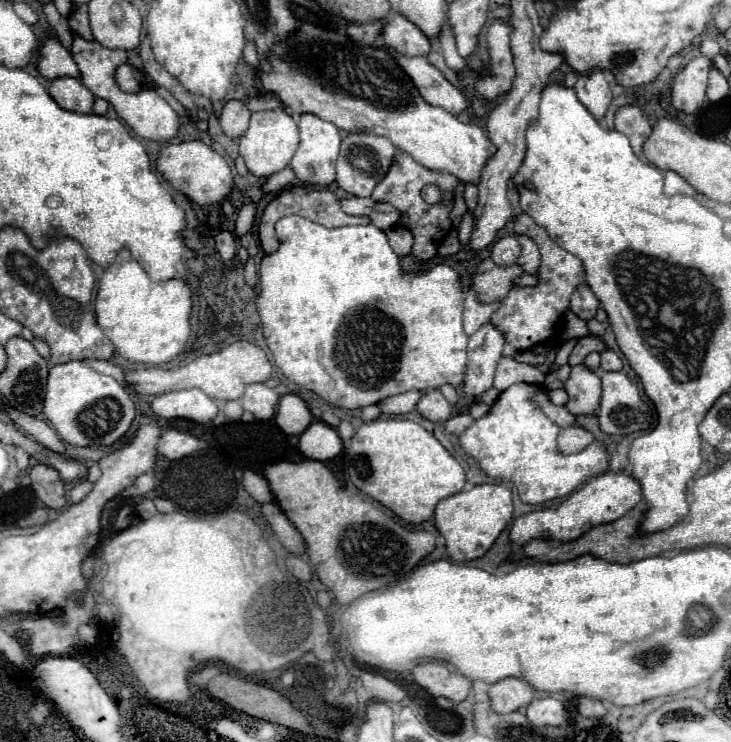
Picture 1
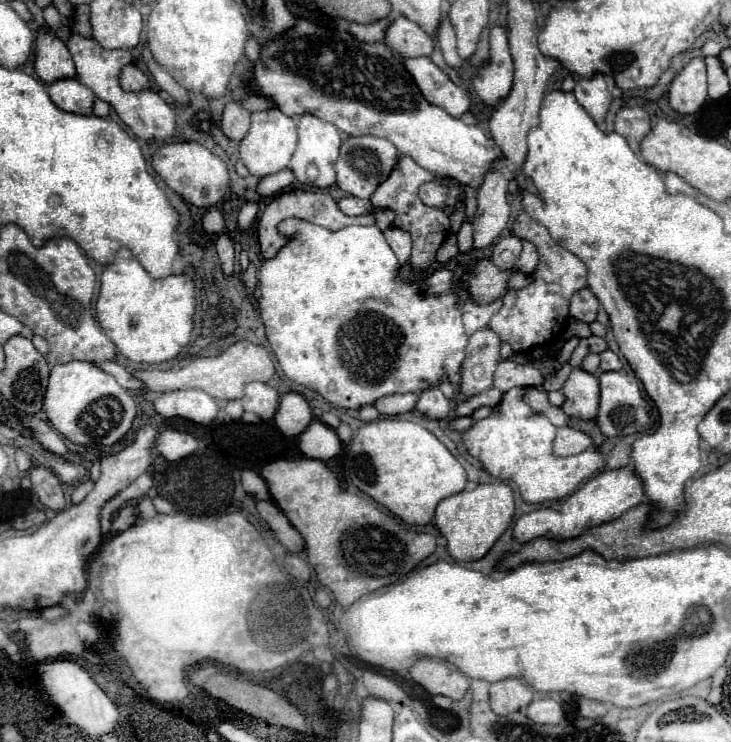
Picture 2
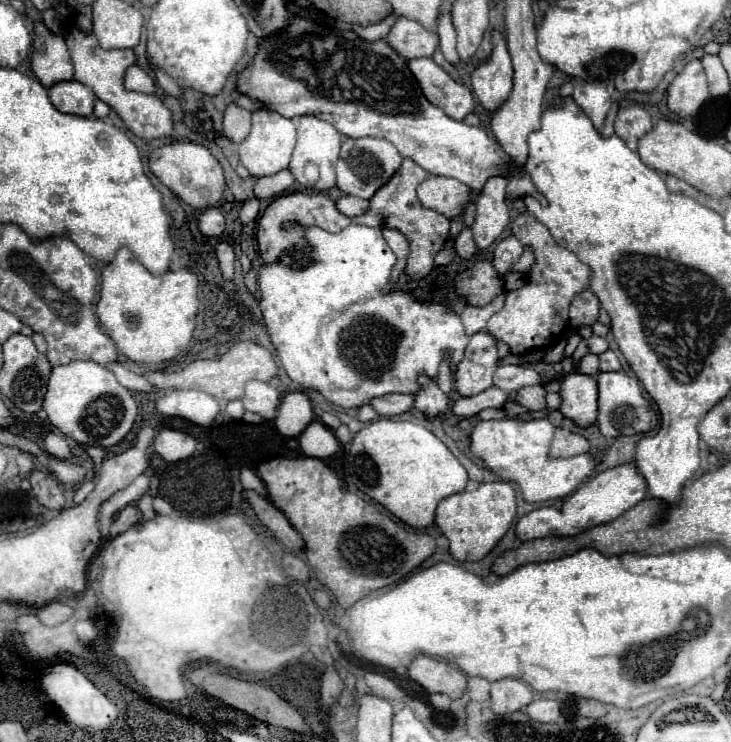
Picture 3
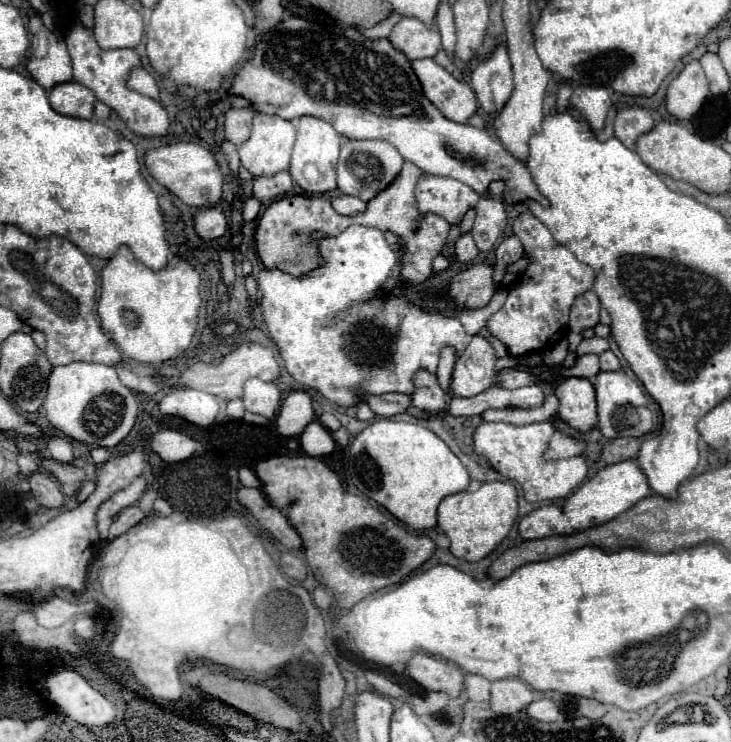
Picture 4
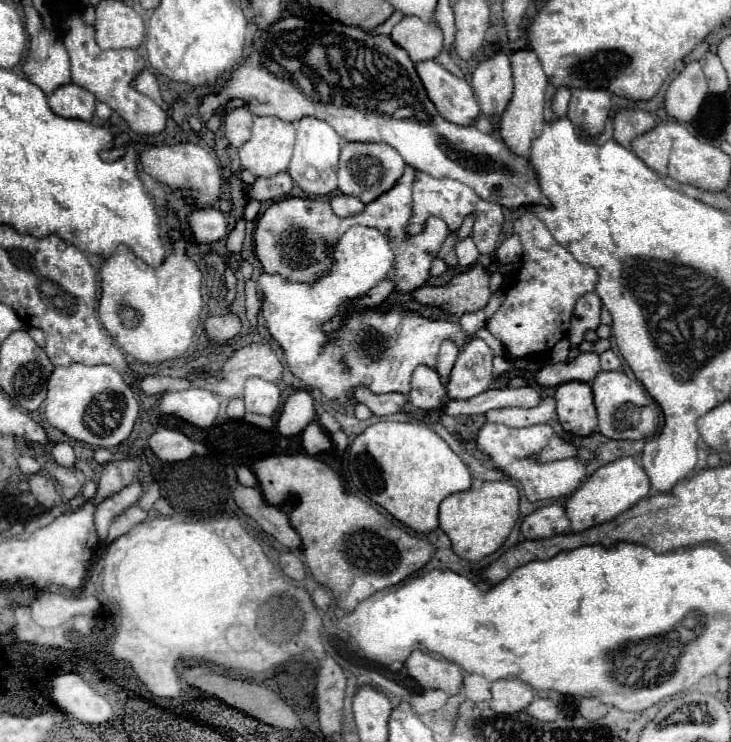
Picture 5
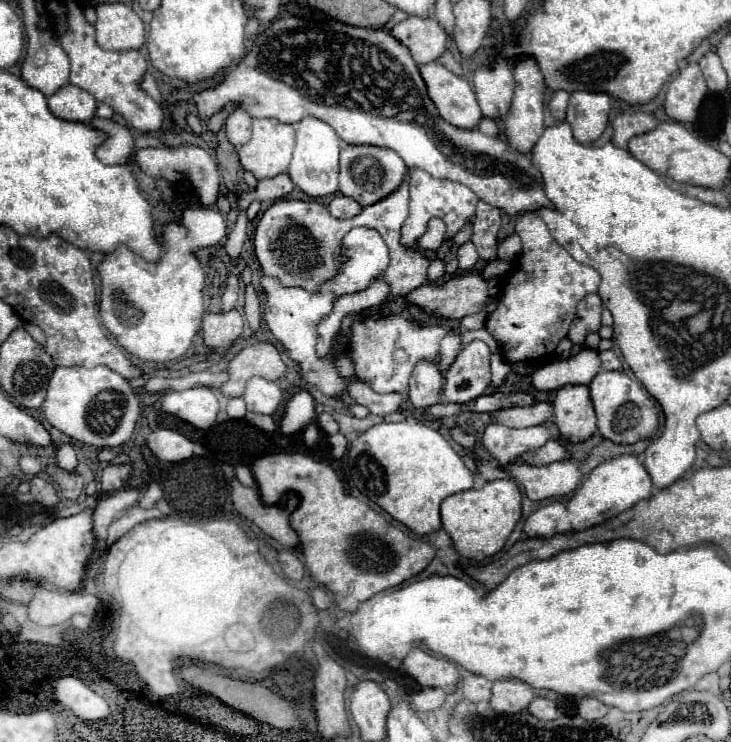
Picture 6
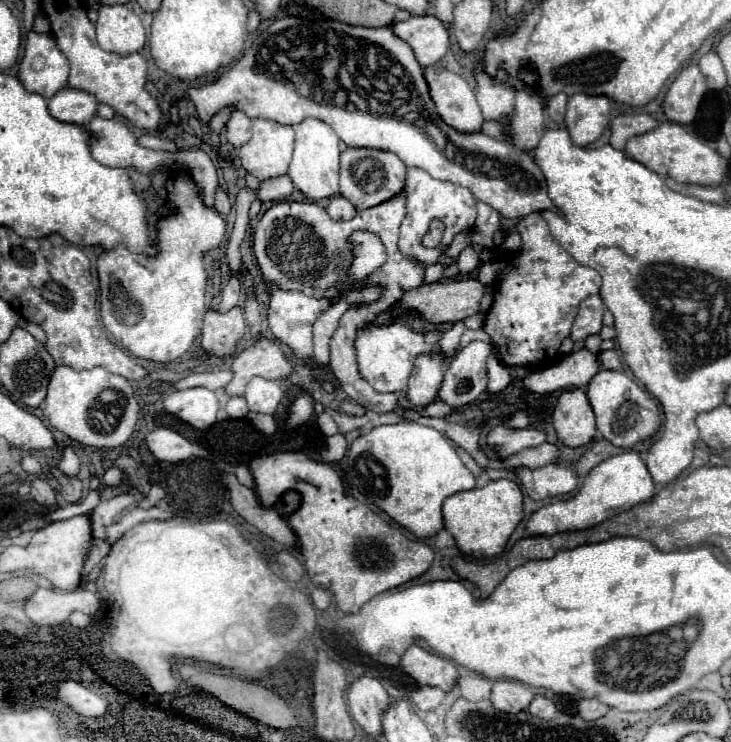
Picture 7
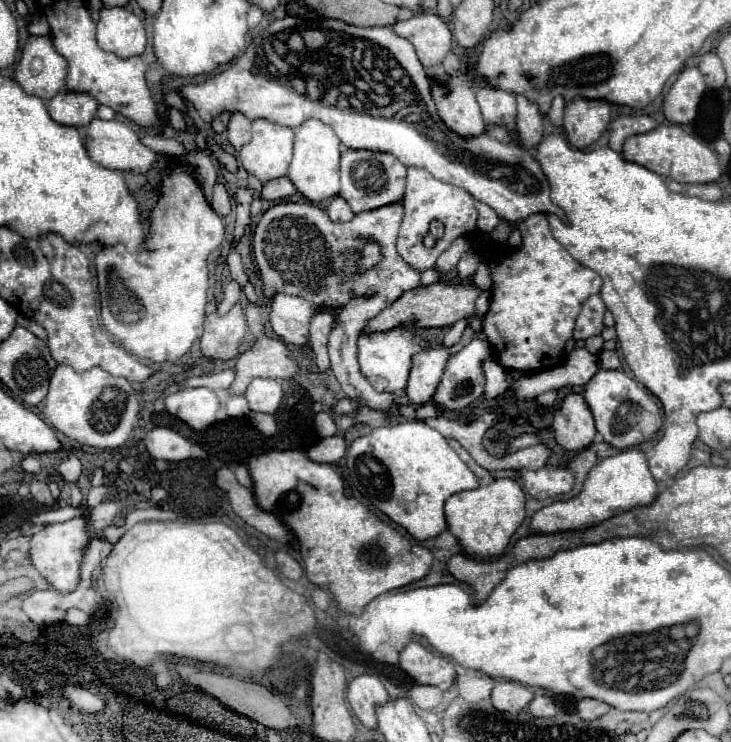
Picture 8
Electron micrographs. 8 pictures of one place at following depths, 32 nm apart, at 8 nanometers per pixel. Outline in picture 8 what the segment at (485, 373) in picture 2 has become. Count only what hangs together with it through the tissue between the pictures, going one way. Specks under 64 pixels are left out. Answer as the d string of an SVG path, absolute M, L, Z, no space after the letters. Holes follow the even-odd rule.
M472 338L456 356L452 356L444 368L444 376L432 396L432 402L446 412L462 412L466 410L472 402L476 402L482 392L484 392L484 372L482 372L482 362L490 354L490 346L482 338Z

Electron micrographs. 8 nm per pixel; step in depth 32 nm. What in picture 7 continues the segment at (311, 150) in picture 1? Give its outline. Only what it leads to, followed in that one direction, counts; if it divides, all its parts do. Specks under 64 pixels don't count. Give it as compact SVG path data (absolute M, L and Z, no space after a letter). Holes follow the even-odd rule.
M308 118L308 120L300 122L298 126L294 126L294 132L296 132L294 158L288 168L288 176L292 178L294 186L314 202L336 196L338 194L340 138L328 124L324 124L322 120L316 120L316 118Z

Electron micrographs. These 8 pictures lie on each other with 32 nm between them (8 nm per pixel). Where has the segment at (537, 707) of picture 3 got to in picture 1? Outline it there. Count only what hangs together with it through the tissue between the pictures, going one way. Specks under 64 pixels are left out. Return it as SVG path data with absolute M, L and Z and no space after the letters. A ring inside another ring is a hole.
M546 696L546 698L532 700L526 710L526 716L528 716L528 720L532 720L532 724L560 726L566 720L566 710L558 698Z

